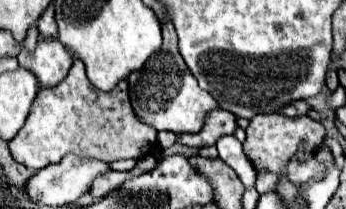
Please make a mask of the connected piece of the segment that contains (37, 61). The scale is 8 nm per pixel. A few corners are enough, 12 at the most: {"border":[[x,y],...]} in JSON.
{"border":[[39,39],[23,49],[21,67],[39,77],[41,87],[63,81],[73,53],[59,39]]}

